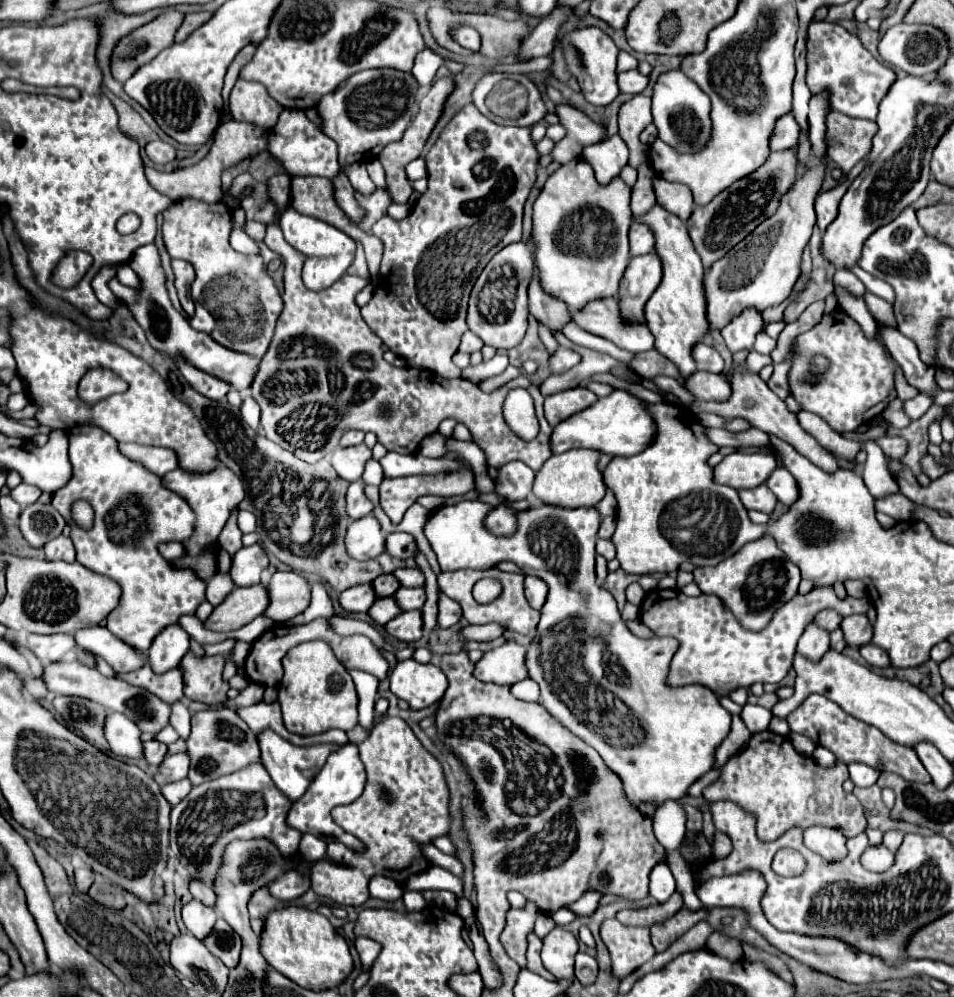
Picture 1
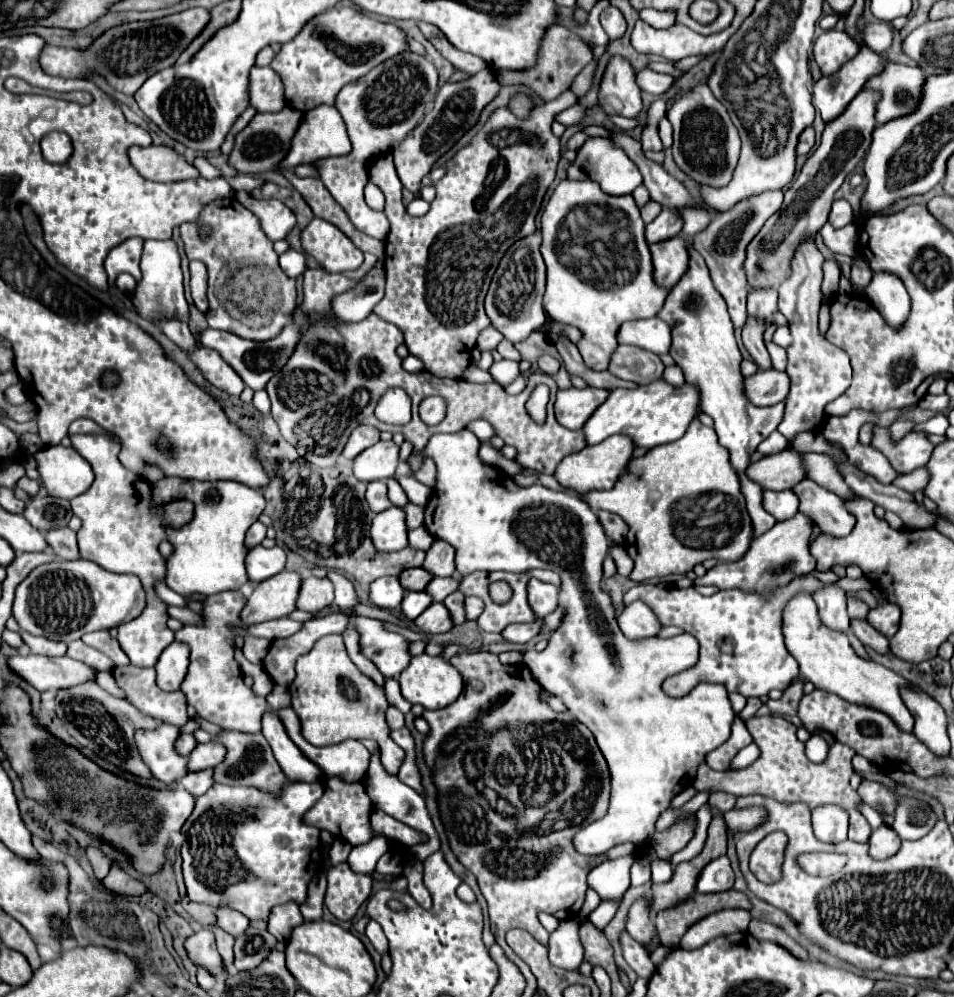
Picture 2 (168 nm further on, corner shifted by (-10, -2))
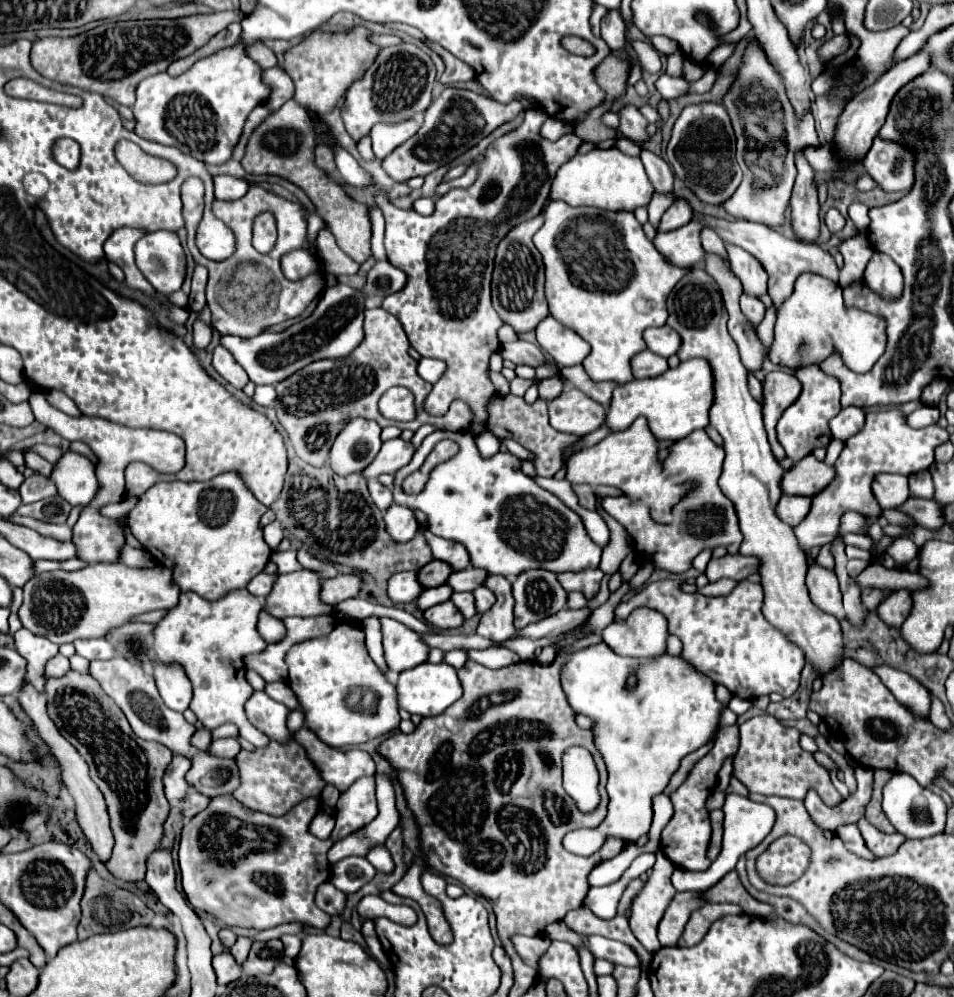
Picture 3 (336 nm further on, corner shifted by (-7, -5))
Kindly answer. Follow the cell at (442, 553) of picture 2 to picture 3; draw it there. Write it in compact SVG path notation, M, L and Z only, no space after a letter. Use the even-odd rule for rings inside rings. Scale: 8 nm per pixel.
M425 530L425 538L429 540L435 560L443 560L443 562L451 564L453 570L461 570L461 568L469 566L469 552L459 542L453 542L447 538L437 538L429 530Z

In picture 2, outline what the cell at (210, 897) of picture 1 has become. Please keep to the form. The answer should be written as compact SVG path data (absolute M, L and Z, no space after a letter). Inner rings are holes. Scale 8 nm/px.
M214 907L214 915L216 915L216 923L234 937L242 935L250 923L248 919L244 919L244 915L240 915L238 911L232 911L228 907Z

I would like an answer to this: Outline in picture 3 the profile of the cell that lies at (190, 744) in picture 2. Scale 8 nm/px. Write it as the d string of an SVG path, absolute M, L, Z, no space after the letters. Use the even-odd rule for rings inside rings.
M207 728L197 730L197 732L193 734L193 738L191 738L191 744L193 744L193 748L197 748L197 750L207 750L207 748L211 746L211 732L209 732Z

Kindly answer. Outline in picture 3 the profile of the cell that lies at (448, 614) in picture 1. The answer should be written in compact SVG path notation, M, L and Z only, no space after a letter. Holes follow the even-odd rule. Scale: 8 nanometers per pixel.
M479 586L477 590L473 590L473 594L475 594L475 604L477 604L479 614L489 610L493 606L493 602L495 602L495 594L487 586Z

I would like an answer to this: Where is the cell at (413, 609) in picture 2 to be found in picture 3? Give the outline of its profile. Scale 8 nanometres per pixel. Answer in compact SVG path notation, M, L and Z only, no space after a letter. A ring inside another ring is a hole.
M443 584L443 586L437 586L437 588L427 588L427 590L423 590L423 594L417 598L417 606L419 606L421 610L427 610L427 608L431 608L431 606L435 606L435 604L441 604L441 602L449 600L451 594L453 594L453 590L451 590L449 584Z

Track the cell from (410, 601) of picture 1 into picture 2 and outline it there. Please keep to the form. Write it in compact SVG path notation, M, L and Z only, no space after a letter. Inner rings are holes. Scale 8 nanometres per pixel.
M434 577L428 583L426 591L432 595L432 601L442 603L442 599L446 599L450 593L454 593L456 587L458 587L458 579L454 579L454 577Z

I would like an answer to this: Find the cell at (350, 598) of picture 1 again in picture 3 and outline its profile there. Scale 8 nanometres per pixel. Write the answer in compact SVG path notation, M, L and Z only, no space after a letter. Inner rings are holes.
M409 570L409 572L399 572L391 576L387 582L387 590L389 590L391 602L407 604L407 602L415 602L425 588L417 580L417 570Z

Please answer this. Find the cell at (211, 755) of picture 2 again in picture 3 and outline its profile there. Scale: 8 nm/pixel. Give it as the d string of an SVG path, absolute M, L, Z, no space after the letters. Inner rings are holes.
M221 738L211 742L211 754L221 756L221 758L235 758L235 754L241 752L241 744L237 738Z

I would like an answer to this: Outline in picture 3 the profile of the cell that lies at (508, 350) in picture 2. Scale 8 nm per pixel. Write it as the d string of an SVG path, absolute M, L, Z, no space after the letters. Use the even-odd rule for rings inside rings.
M523 340L503 344L499 354L505 360L511 360L513 364L527 364L527 366L533 366L533 368L537 368L537 366L541 366L545 362L545 356L543 356L541 348L537 344L523 342Z

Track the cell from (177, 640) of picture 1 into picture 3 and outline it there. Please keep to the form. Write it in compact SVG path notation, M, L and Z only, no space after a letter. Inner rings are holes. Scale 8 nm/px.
M157 660L153 666L153 676L163 702L175 712L185 712L191 702L191 684L183 668L167 666Z

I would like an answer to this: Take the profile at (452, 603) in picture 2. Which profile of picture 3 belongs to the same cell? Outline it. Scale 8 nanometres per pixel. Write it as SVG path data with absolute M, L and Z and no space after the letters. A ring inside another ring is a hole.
M455 592L451 596L451 602L463 612L465 618L473 618L477 614L475 604L473 604L473 592Z

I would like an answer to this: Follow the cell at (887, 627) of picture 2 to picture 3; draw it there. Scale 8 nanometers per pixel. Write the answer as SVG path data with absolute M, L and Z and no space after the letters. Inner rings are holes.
M895 590L891 592L877 608L879 616L883 618L883 622L887 622L889 626L901 628L901 624L905 622L905 618L909 616L913 606L911 600L911 592L909 590Z

